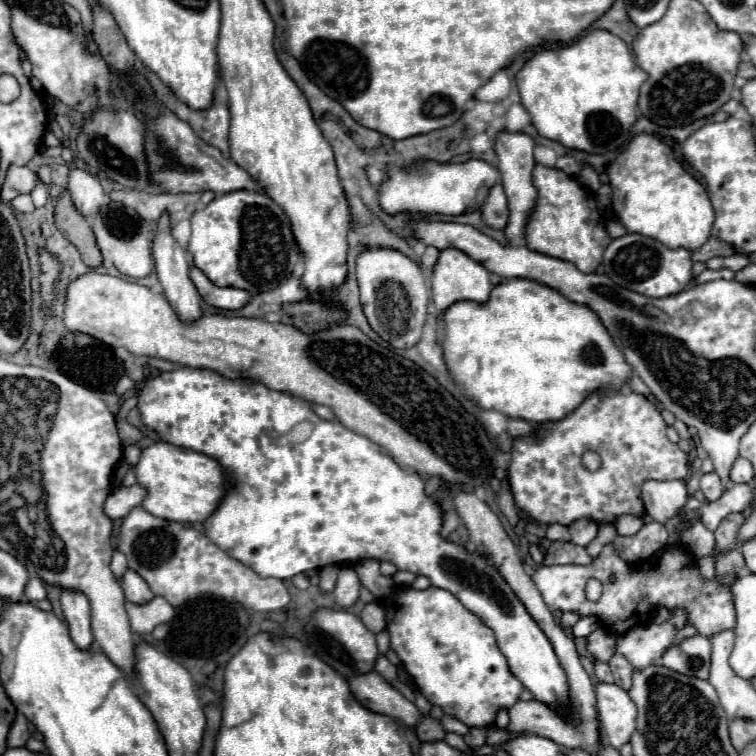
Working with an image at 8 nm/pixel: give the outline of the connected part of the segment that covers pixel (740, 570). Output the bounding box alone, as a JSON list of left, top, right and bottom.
[715,548,747,585]

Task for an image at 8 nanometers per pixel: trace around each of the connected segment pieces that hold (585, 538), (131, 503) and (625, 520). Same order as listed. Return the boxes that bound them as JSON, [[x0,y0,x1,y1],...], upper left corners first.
[[569,520,597,546],[105,484,145,520],[615,516,643,536]]

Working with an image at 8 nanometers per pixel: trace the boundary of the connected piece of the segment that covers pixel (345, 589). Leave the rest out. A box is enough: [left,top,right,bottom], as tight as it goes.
[333,568,361,608]

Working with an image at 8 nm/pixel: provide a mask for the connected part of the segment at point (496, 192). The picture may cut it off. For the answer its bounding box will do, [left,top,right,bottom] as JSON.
[481,184,509,230]

